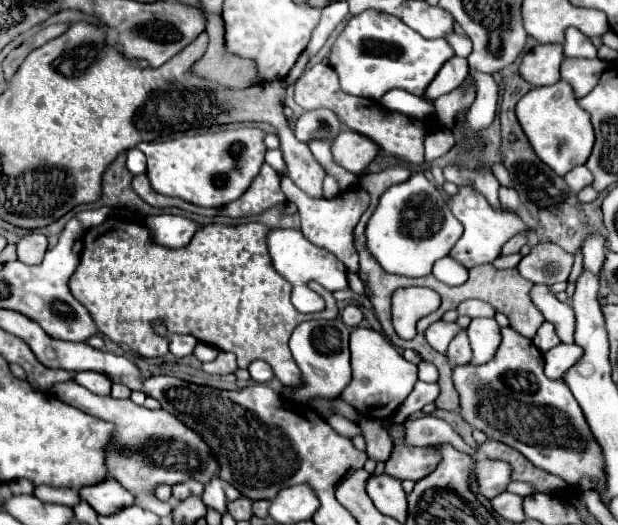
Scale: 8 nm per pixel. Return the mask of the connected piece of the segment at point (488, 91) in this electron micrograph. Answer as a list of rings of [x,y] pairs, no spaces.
[[[469,71],[475,79],[477,85],[477,97],[473,101],[473,105],[467,111],[467,127],[471,131],[483,131],[485,127],[491,125],[493,117],[495,117],[495,109],[497,109],[497,97],[499,97],[499,87],[493,81],[491,75],[481,73],[481,71]]]

